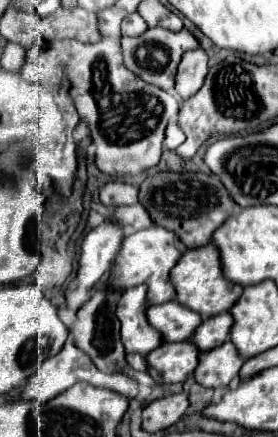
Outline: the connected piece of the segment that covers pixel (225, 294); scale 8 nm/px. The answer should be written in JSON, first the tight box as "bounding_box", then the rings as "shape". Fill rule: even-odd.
{"bounding_box":[170,243,242,317],"shape":[[[208,243],[204,247],[194,247],[194,249],[186,249],[176,267],[172,269],[170,275],[170,283],[176,289],[176,301],[188,309],[192,309],[194,313],[198,313],[200,317],[214,317],[218,313],[224,313],[232,307],[232,303],[236,303],[236,299],[242,295],[242,287],[240,285],[232,285],[222,277],[220,271],[220,259],[218,259],[218,249],[214,243]],[[232,289],[234,289],[234,299],[232,299]]]}

